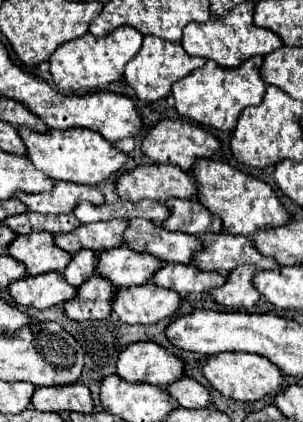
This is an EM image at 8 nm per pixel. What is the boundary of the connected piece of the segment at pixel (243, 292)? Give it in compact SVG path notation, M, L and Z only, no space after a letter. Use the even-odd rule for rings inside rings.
M238 266L238 270L232 270L228 274L228 282L220 288L214 288L210 294L226 308L234 308L234 310L252 308L262 296L254 288L252 282L254 274L256 274L256 266Z

